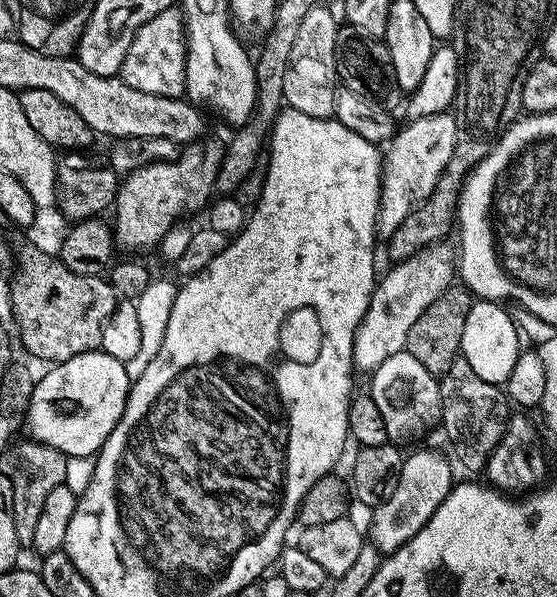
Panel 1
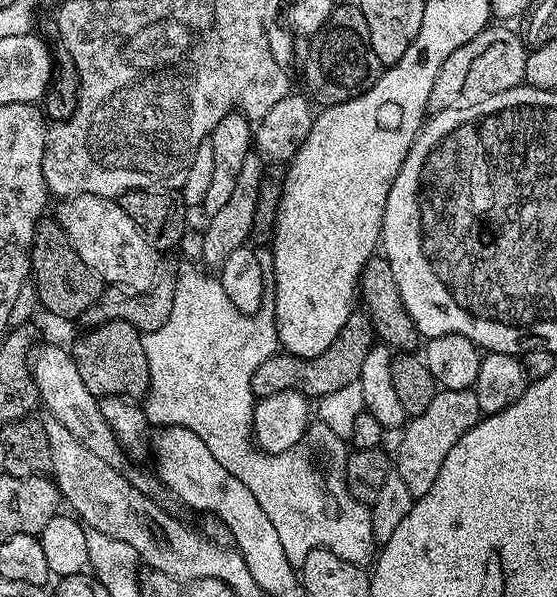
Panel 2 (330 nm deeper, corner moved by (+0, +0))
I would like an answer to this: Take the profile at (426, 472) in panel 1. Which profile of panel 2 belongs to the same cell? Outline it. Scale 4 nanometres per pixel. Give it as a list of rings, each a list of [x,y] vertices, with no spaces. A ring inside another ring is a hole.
[[[472,388],[466,390],[437,391],[434,402],[426,406],[422,414],[411,417],[403,425],[400,436],[400,449],[394,452],[394,471],[406,482],[412,497],[419,498],[434,486],[434,478],[438,478],[438,470],[442,470],[442,462],[446,462],[446,454],[454,447],[454,442],[473,428],[482,418],[478,398]]]

